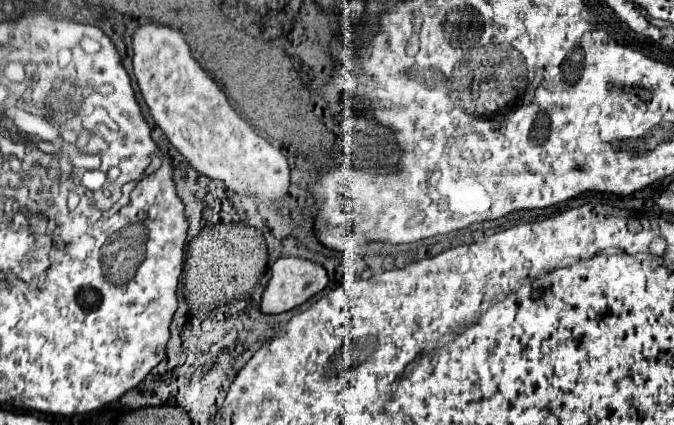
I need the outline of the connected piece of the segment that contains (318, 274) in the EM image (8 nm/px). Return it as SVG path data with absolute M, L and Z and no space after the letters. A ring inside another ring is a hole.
M285 257L285 259L277 259L271 265L271 277L269 283L263 291L261 297L261 311L263 313L283 313L283 311L291 311L293 307L305 303L307 299L311 299L315 293L319 293L325 285L327 285L327 273L321 265L311 263L307 259L299 259L299 257Z

